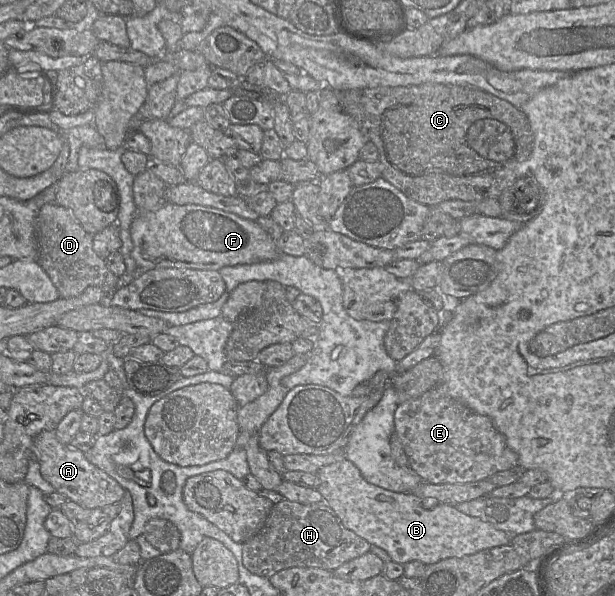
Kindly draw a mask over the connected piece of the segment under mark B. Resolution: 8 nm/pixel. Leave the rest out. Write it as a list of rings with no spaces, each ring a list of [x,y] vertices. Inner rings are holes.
[[[346,457],[322,467],[316,475],[316,490],[322,495],[323,501],[335,512],[343,526],[370,545],[385,550],[392,561],[401,565],[415,560],[430,565],[447,558],[468,556],[485,549],[508,545],[515,537],[479,518],[460,512],[453,505],[439,503],[427,509],[423,506],[423,499],[412,493],[393,492],[373,485],[363,478],[358,468]]]

